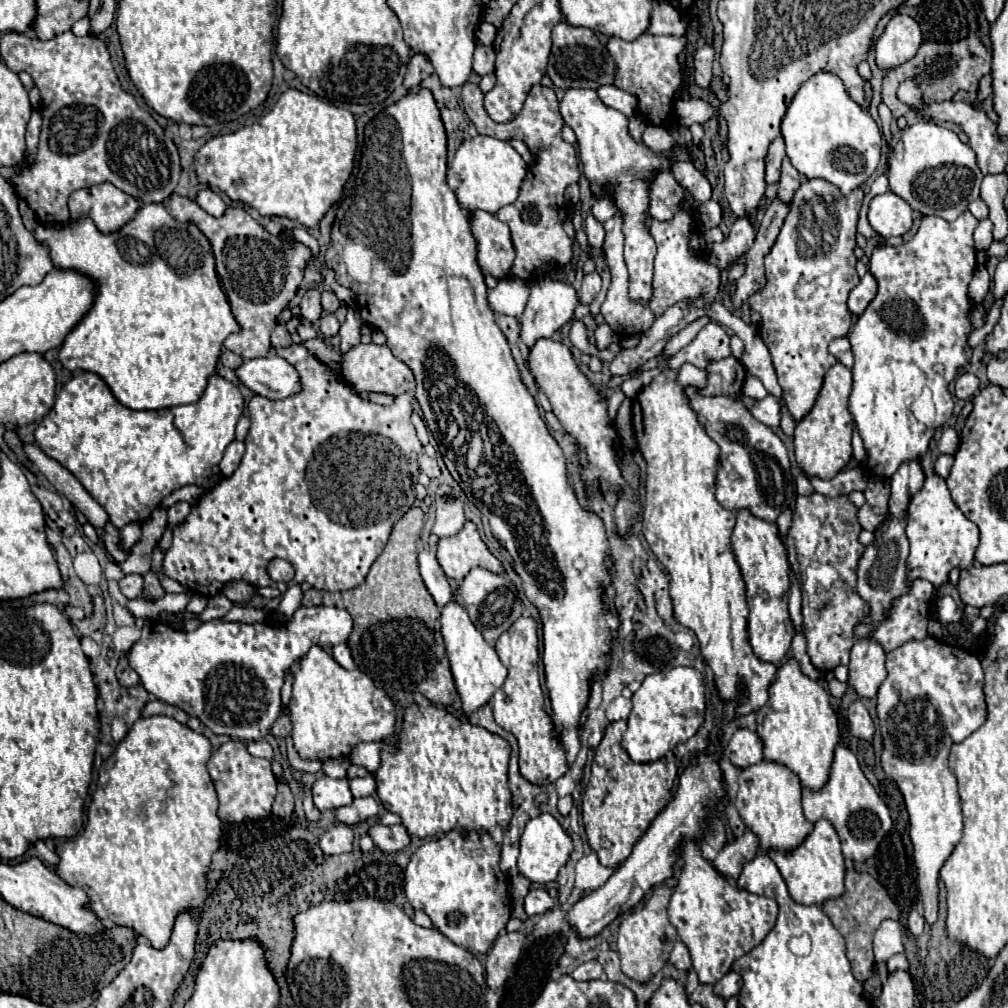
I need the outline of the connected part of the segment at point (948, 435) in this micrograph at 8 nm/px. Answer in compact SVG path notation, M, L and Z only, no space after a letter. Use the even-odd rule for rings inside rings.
M946 428L938 442L939 452L942 454L954 455L959 448L959 438L954 428Z

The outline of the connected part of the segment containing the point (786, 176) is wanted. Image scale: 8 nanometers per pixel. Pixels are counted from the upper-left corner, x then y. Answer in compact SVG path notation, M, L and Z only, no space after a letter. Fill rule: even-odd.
M786 156L784 162L782 162L782 178L778 182L778 196L780 196L780 200L790 202L794 192L798 190L800 182L802 182L802 178L800 178L798 170L790 164L790 158Z

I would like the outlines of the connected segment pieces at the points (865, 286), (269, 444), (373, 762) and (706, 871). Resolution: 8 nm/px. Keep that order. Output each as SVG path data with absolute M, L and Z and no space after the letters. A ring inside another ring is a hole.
M866 272L866 274L862 276L860 284L850 292L850 298L848 298L848 308L850 308L850 312L856 314L856 316L860 316L860 314L866 310L866 306L872 302L872 298L876 296L876 292L878 292L876 278L874 278L870 272Z
M294 344L290 348L278 348L276 354L280 354L282 358L286 358L298 372L300 372L300 380L302 380L302 392L286 398L286 400L268 400L264 396L254 396L250 402L248 402L248 412L250 412L250 430L246 434L246 452L244 452L244 458L240 462L240 466L236 468L236 472L228 478L220 478L214 488L206 490L206 494L198 500L198 504L194 506L194 510L190 512L190 516L180 522L174 530L172 530L172 546L164 552L164 568L162 572L174 580L178 580L182 586L186 586L188 590L196 592L196 594L202 594L208 598L220 594L220 588L224 584L228 584L230 580L244 580L252 586L270 586L270 588L278 588L278 590L286 590L288 586L292 584L300 584L300 582L308 582L310 586L314 586L316 590L328 590L328 592L344 592L344 590L352 590L356 586L360 586L372 566L372 562L382 554L386 542L388 542L388 536L392 532L392 526L412 508L414 500L416 500L416 492L414 492L414 480L418 478L418 456L424 452L418 436L416 436L416 430L410 422L410 414L412 414L412 404L410 404L410 394L400 394L396 396L394 404L390 406L380 406L380 404L374 404L370 400L362 400L354 390L352 386L348 386L344 380L340 380L340 376L330 370L324 362L320 362L316 356L312 356L304 346L300 344ZM274 558L284 558L288 560L294 570L296 570L296 576L292 582L288 584L278 584L274 582L266 568L268 568L268 562L274 560Z
M364 742L364 744L358 744L356 748L352 748L348 760L350 760L352 764L364 766L366 770L374 772L374 770L380 768L380 752L382 752L382 750L396 752L396 746L384 744L384 742Z
M684 842L680 856L684 866L668 906L668 916L690 952L698 980L702 984L716 984L716 980L720 980L720 976L730 970L732 960L756 948L756 944L760 944L772 930L772 924L776 924L778 904L772 898L740 890L720 876L712 862L702 858L698 842Z

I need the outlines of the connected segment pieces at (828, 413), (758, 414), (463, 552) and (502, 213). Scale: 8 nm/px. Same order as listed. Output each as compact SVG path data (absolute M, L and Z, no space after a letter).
M840 362L834 364L824 376L824 384L818 392L818 398L812 410L796 424L794 438L792 438L794 454L796 454L796 464L804 472L804 476L830 480L850 462L852 458L850 440L852 440L852 428L854 428L852 414L848 412L850 390L852 390L852 372L844 368Z
M768 394L766 398L758 400L754 406L752 406L752 416L756 420L760 420L762 424L770 426L770 428L778 428L780 426L780 410L782 410L782 398L774 396L774 394Z
M466 522L462 532L452 538L442 538L438 542L438 562L448 578L454 578L458 584L464 576L480 566L494 574L504 574L500 560L486 548L474 522Z
M466 82L462 86L462 102L468 118L476 126L478 134L500 138L500 136L512 136L522 140L528 150L534 154L534 162L528 166L528 174L522 180L520 196L516 202L504 206L498 210L498 220L506 222L512 232L512 242L516 248L516 260L510 270L516 278L522 278L526 282L534 280L544 268L556 268L566 266L572 258L572 240L562 230L562 218L566 218L566 200L564 190L568 184L578 182L580 178L580 166L578 166L578 154L572 144L562 140L562 114L558 108L558 100L552 88L536 84L530 88L522 110L516 118L510 122L498 124L494 122L486 110L484 110L484 92L478 84Z

